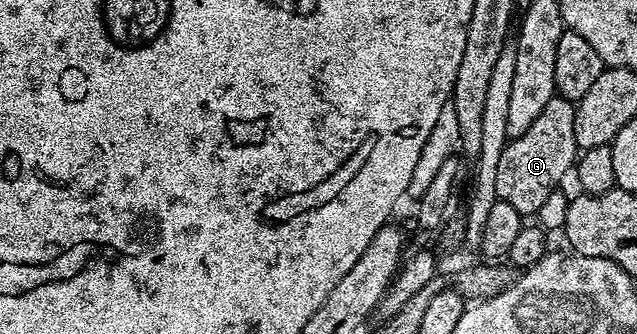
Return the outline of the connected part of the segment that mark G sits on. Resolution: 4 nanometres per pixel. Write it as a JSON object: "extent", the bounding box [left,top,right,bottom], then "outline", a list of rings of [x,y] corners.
{"extent":[496,97,578,217],"outline":[[[553,97],[538,113],[534,125],[522,137],[509,139],[498,157],[496,198],[512,205],[522,217],[535,216],[552,191],[561,186],[564,174],[573,170],[578,158],[574,141],[575,106],[568,99]]]}

